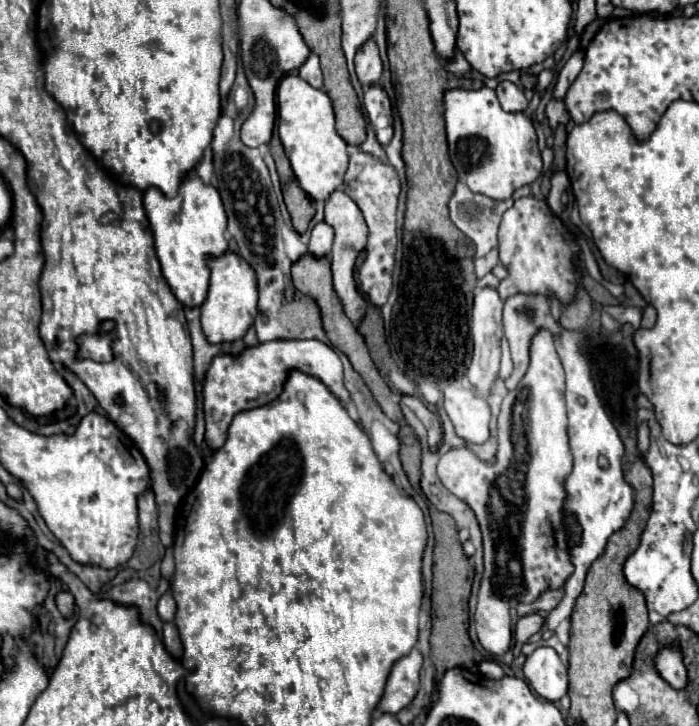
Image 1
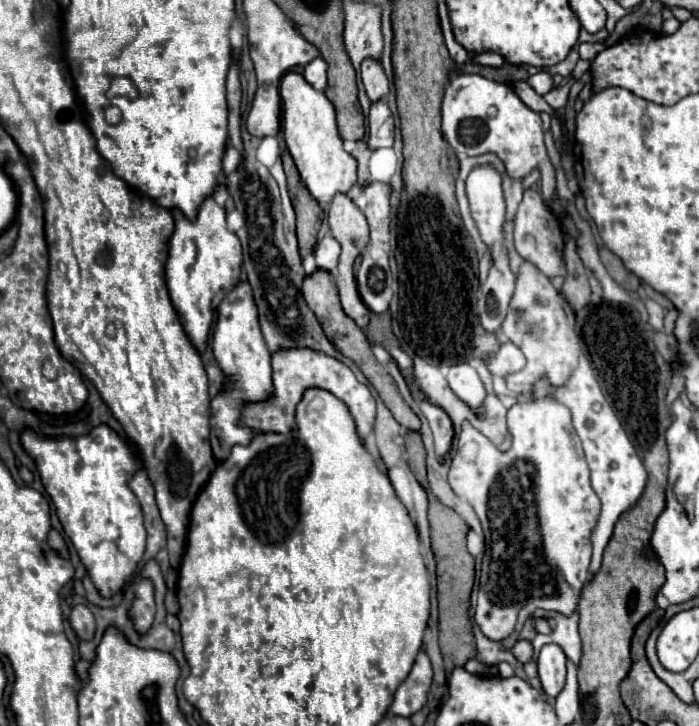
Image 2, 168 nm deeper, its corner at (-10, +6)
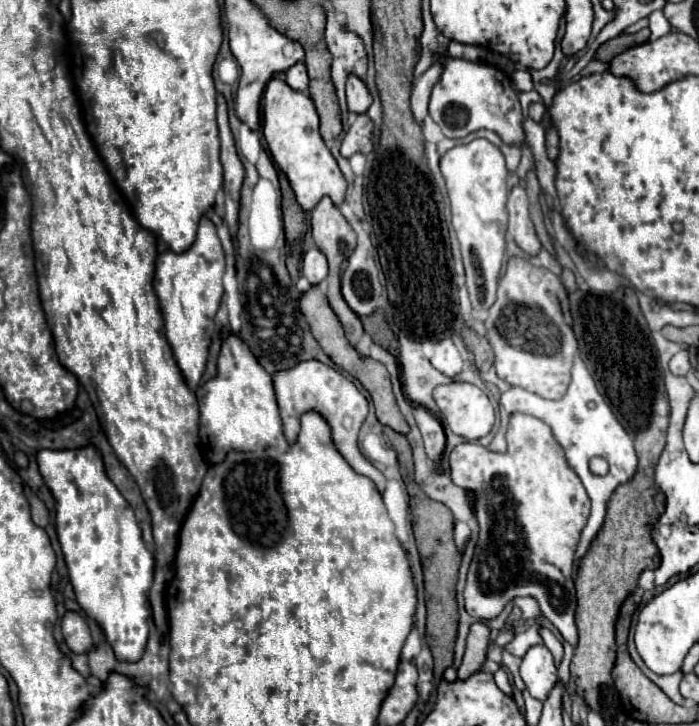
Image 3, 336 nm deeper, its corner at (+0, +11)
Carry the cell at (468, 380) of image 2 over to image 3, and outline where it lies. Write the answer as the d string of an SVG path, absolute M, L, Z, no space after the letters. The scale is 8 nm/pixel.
M447 337L447 339L441 339L435 347L435 355L431 357L431 365L435 369L439 369L441 373L453 377L457 375L461 369L463 369L463 359L457 351L457 347L453 345L453 341Z

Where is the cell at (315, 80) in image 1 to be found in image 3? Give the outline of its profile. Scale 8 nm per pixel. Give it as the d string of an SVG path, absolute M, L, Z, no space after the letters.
M297 63L293 65L289 71L287 71L287 85L293 89L293 91L301 91L305 93L307 87L309 87L309 77L307 77L307 69L303 63Z

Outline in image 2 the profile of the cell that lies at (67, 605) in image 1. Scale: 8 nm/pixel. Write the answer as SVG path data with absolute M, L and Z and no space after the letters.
M83 604L75 606L69 620L71 620L71 626L73 626L73 630L77 632L77 636L81 640L91 640L93 638L95 620L93 620L93 614L91 614L91 610L87 606L83 606Z

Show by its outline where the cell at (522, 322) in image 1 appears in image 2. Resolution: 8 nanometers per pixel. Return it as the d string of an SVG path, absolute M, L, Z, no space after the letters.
M523 262L517 274L517 288L511 298L509 314L501 326L503 336L515 342L527 358L527 366L507 376L507 388L515 394L529 394L539 376L547 376L553 386L563 386L577 366L579 344L575 334L575 316L565 308L565 298L553 288L551 280L543 276L531 262Z

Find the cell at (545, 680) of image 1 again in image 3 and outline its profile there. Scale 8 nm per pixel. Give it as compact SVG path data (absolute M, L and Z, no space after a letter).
M545 645L531 647L521 663L521 679L527 685L527 691L531 697L545 701L557 685L557 667L553 661L553 655Z

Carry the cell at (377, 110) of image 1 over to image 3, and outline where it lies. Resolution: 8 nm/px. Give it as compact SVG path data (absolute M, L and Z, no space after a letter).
M357 115L355 123L343 137L341 155L349 159L353 153L369 153L373 149L373 123L367 115Z

